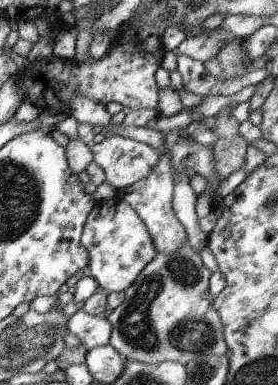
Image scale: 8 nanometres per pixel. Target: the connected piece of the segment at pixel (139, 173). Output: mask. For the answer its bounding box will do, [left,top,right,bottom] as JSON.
[89,134,161,192]

